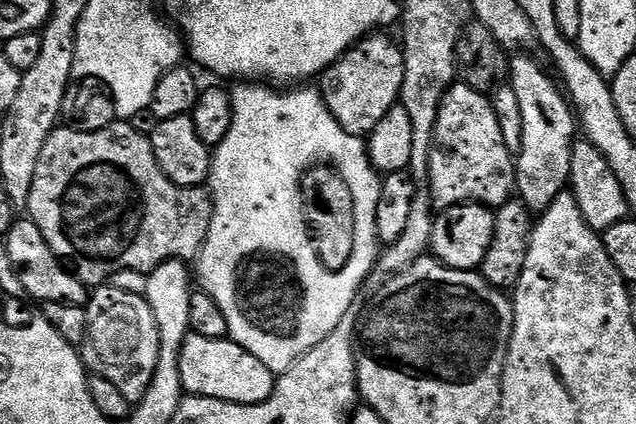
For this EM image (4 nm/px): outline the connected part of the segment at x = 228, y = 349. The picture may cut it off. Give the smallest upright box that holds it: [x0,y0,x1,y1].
[179,333,276,404]

